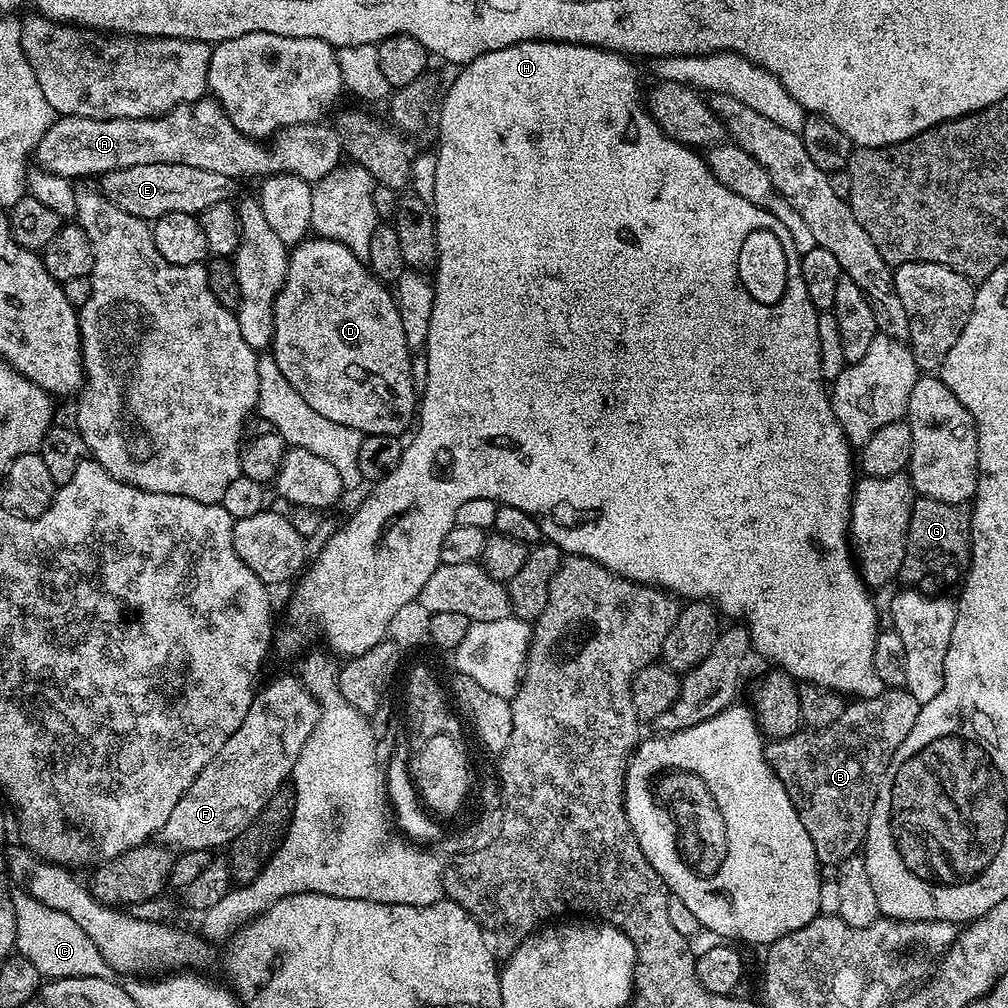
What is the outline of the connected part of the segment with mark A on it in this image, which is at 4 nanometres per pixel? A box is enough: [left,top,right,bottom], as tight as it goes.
[34,98,344,182]

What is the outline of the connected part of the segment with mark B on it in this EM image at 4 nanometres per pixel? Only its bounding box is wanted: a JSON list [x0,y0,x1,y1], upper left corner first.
[765,687,920,866]

